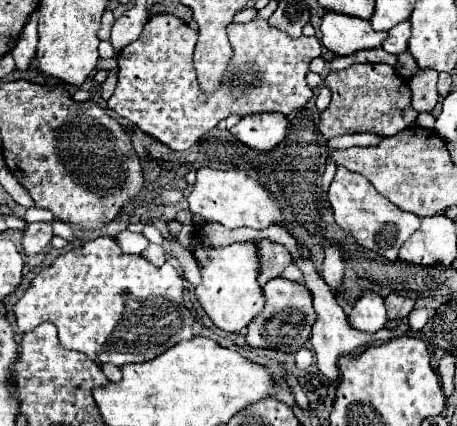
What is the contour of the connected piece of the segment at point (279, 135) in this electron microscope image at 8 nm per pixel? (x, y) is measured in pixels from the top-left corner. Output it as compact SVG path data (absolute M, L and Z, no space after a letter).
M251 114L241 118L231 134L255 150L273 150L287 134L287 118L283 114Z

